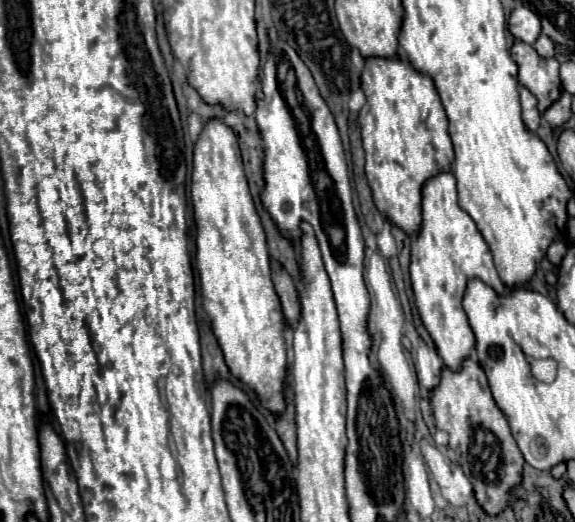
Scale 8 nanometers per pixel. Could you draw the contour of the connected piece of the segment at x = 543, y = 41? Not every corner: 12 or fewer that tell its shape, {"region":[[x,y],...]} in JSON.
{"region":[[540,35],[532,47],[540,57],[552,57],[554,43]]}

